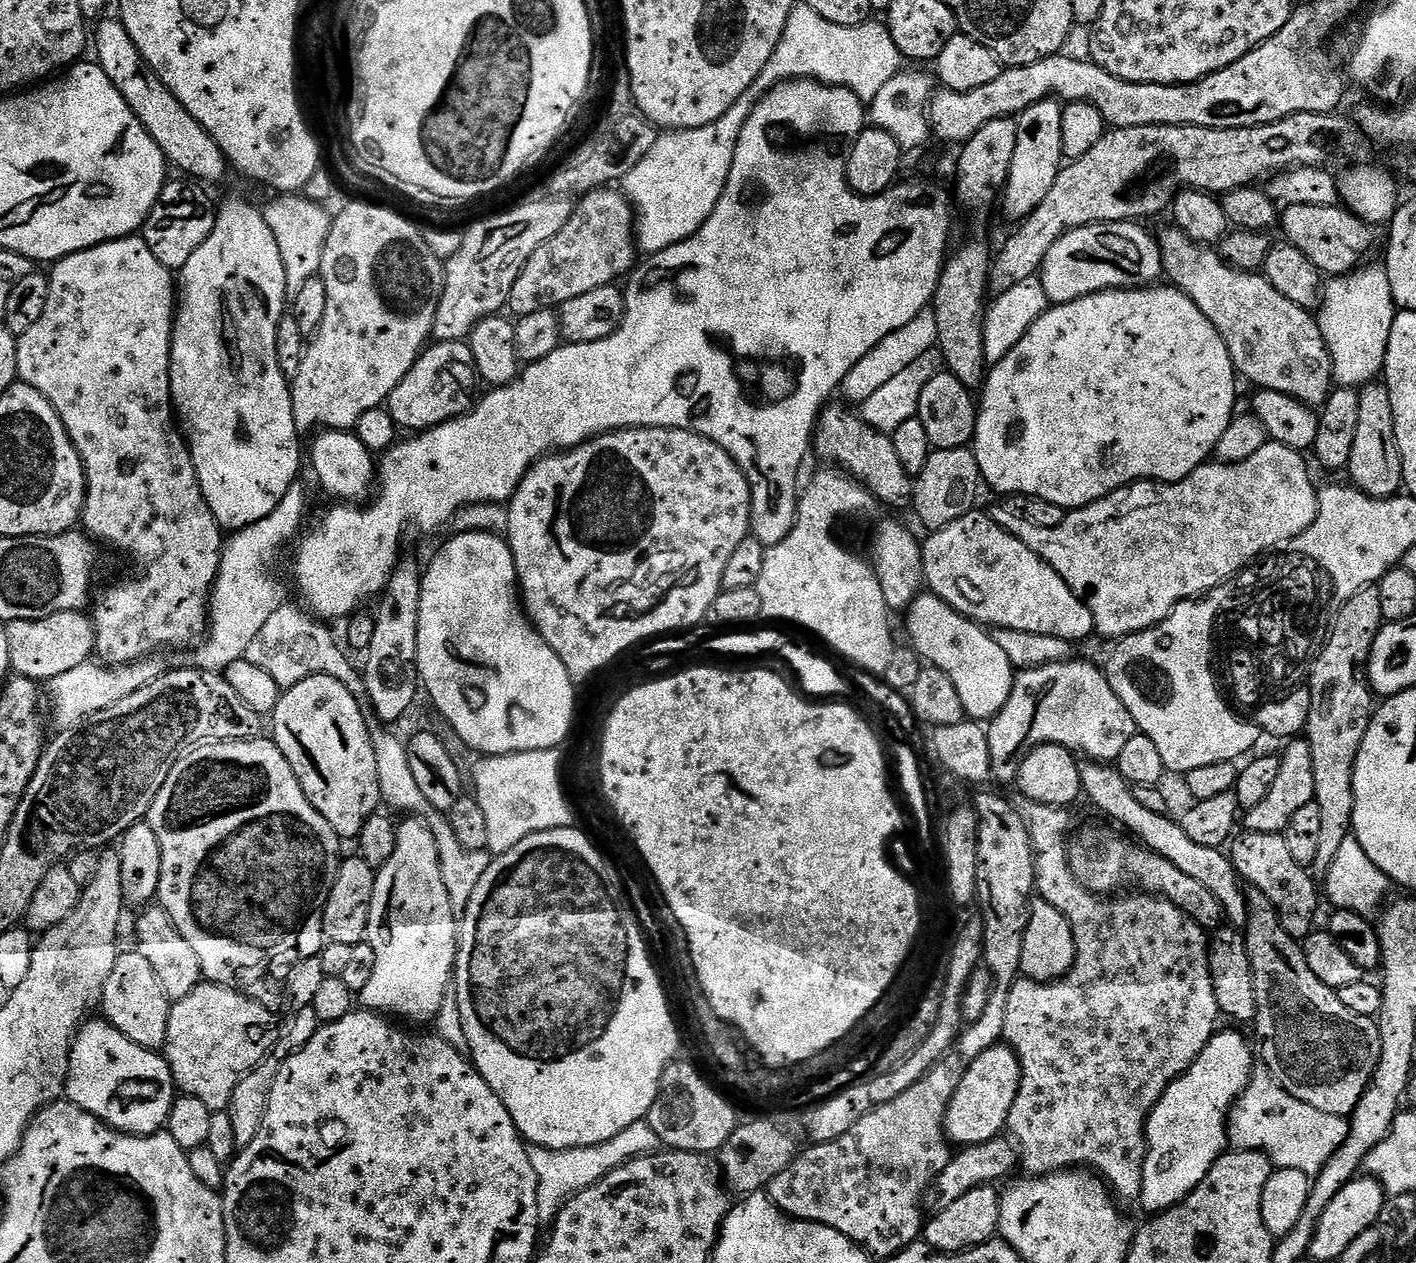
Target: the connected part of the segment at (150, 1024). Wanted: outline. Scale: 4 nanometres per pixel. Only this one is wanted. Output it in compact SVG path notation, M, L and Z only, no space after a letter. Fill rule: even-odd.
M135 950L121 951L114 962L114 970L110 970L110 978L106 978L98 1005L99 1011L104 1011L101 1012L103 1019L126 1034L130 1042L143 1048L160 1050L166 1042L172 1006L173 1001L169 1000L166 990L162 990L162 982L158 982L158 974L154 974L148 959L142 958L142 954Z

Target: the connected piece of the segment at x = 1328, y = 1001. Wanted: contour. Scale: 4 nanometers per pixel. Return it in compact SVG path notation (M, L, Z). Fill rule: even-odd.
M1252 890L1247 893L1247 898L1248 927L1243 929L1244 945L1248 947L1250 970L1254 974L1254 994L1256 995L1254 1029L1256 1028L1256 1036L1260 1039L1260 1048L1258 1044L1259 1055L1260 1052L1264 1055L1265 1065L1263 1064L1263 1067L1276 1083L1282 1085L1294 1098L1298 1098L1298 1102L1306 1102L1306 1106L1314 1106L1316 1109L1324 1111L1325 1114L1334 1114L1345 1118L1351 1117L1352 1111L1358 1106L1358 1102L1362 1098L1362 1094L1368 1089L1368 1084L1374 1078L1374 1070L1380 1061L1380 1025L1373 1017L1353 1014L1349 1008L1342 1006L1342 1002L1338 1002L1336 989L1326 986L1326 982L1321 982L1310 971L1301 941L1295 940L1290 934L1286 934L1286 930L1280 921L1280 915L1276 913L1276 908L1270 902L1270 898L1266 898L1266 894Z

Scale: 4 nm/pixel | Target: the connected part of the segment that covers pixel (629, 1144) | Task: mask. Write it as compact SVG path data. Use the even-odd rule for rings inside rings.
M647 1119L634 1122L634 1126L626 1126L622 1134L614 1134L610 1142L598 1146L571 1148L570 1150L529 1147L530 1166L534 1166L534 1174L538 1174L538 1214L541 1221L555 1220L565 1200L569 1200L583 1188L594 1186L594 1182L601 1180L615 1168L628 1163L635 1157L649 1156L651 1152L661 1151L661 1148L658 1134L654 1134Z

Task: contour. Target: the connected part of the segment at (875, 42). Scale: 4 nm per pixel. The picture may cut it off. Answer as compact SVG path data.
M797 2L794 10L790 10L790 18L786 18L786 30L782 30L782 38L778 42L776 52L770 54L770 62L762 66L762 74L754 78L750 90L730 106L722 118L710 122L710 126L698 126L690 130L671 130L657 135L654 147L650 149L650 154L630 170L622 181L622 191L629 200L638 217L636 221L636 242L639 251L644 254L661 252L686 238L690 238L714 214L714 206L718 206L718 198L722 198L726 182L730 178L730 166L734 162L734 150L738 146L738 138L742 134L742 126L746 118L754 110L754 106L772 88L783 84L786 80L816 80L819 84L827 84L834 88L848 88L858 98L865 102L870 102L878 98L882 86L890 82L897 72L905 67L904 55L894 46L894 38L890 34L887 23L869 22L858 26L838 26L838 22L830 22L818 14L810 6L803 2Z

